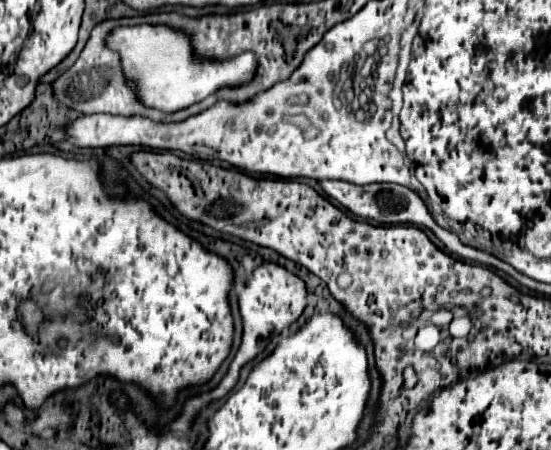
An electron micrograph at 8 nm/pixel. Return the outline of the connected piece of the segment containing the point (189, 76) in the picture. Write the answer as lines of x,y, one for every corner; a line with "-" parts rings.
133,26
133,28
117,28
107,44
111,50
121,54
123,72
129,86
141,96
141,100
163,112
175,112
189,104
195,104
215,90
223,86
241,86
253,78
253,70
257,60
253,54
245,52
227,60
203,60
195,58
189,38
185,32
173,30
169,26

